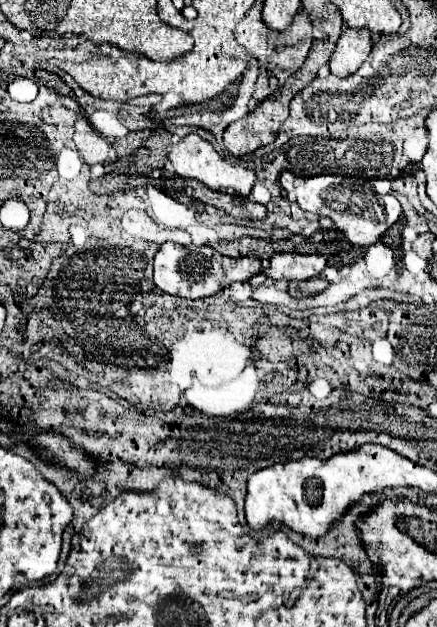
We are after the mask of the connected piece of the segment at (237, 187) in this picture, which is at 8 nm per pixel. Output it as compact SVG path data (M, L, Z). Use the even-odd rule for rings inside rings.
M189 134L177 146L173 146L173 150L169 152L169 160L181 178L195 178L195 180L203 182L207 188L211 188L215 192L231 194L231 196L249 196L251 188L257 180L253 170L241 168L241 166L231 166L227 160L223 160L217 154L217 150L207 140L203 140L197 134Z

